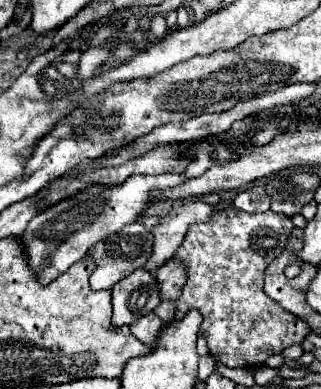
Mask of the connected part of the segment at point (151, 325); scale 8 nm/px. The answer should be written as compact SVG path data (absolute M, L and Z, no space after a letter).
M148 313L144 317L140 317L140 321L134 321L130 325L130 331L136 339L140 339L146 347L154 347L156 343L156 333L162 329L162 321L154 315L154 313Z

